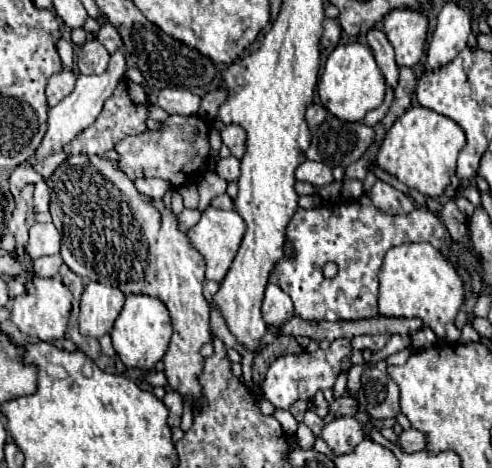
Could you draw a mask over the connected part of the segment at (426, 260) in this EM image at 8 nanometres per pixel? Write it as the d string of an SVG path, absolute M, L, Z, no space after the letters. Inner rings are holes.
M404 243L392 247L380 269L378 311L386 317L418 317L438 339L458 341L460 329L454 325L456 313L464 303L464 283L456 267L430 243Z

